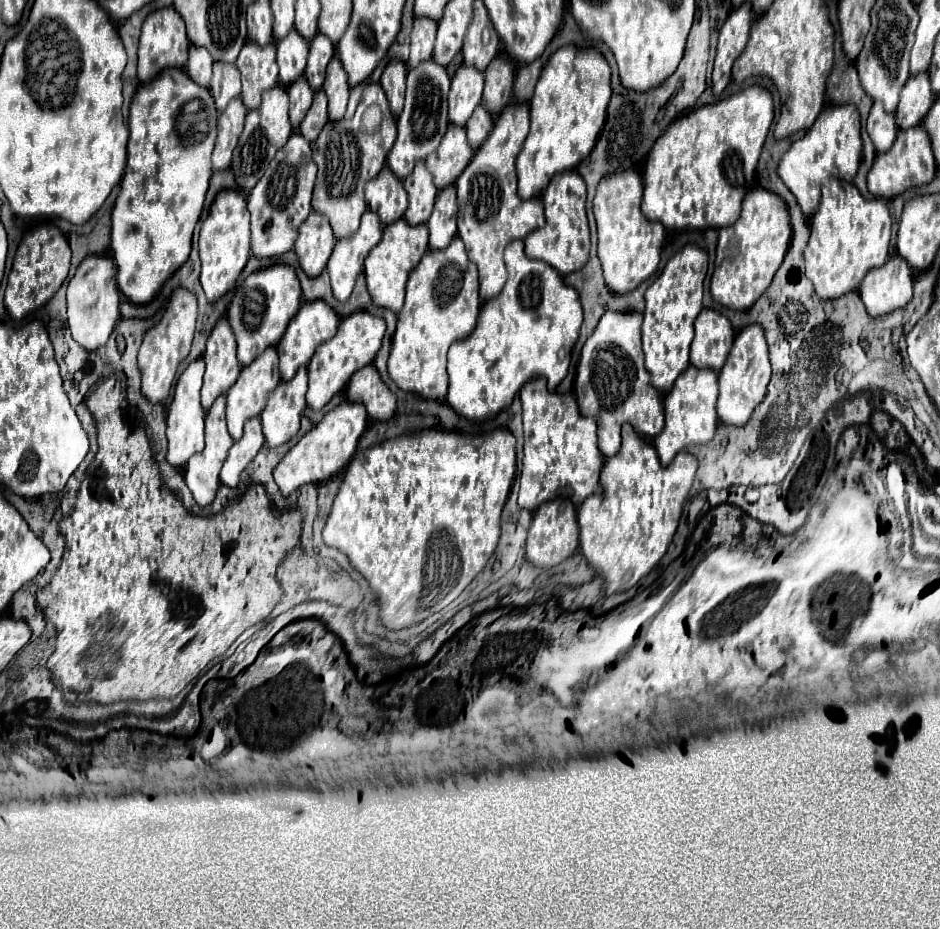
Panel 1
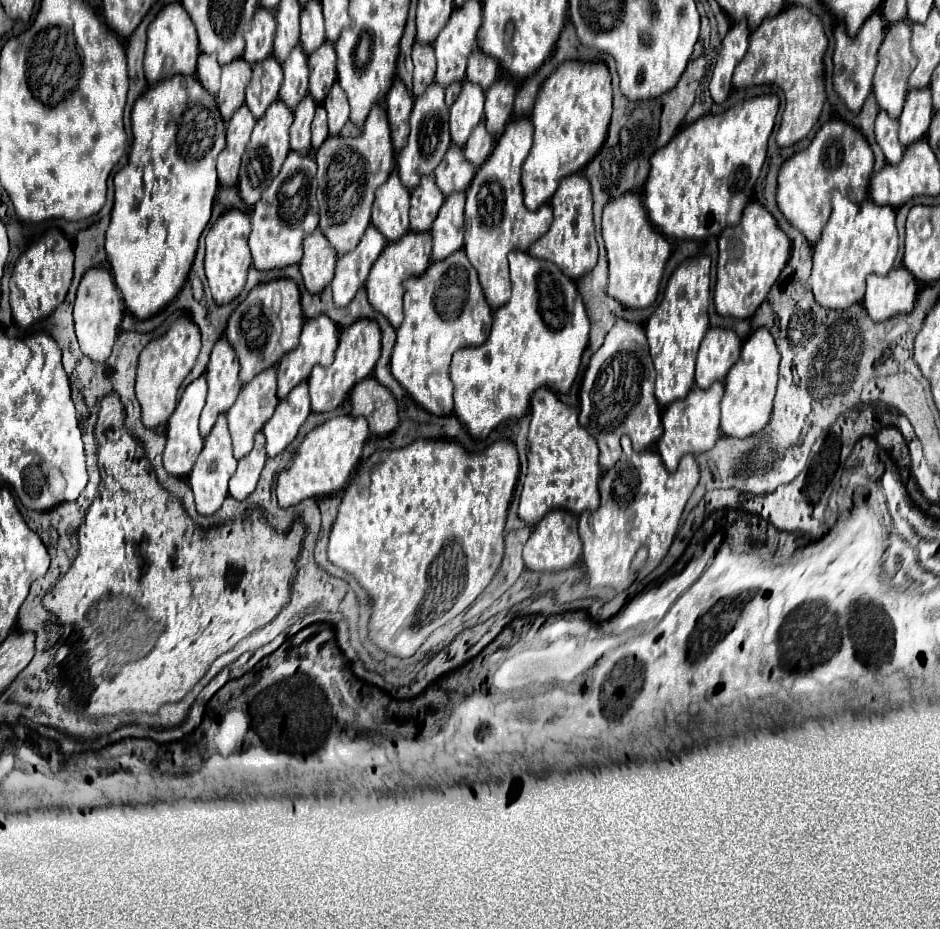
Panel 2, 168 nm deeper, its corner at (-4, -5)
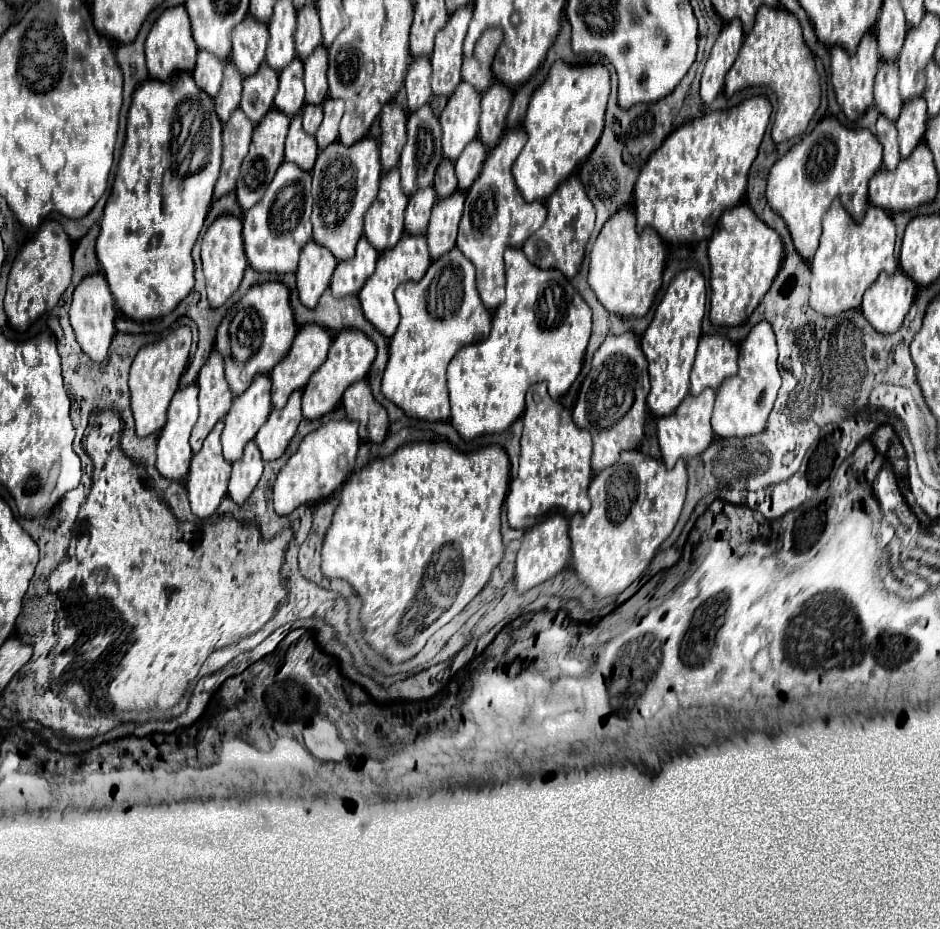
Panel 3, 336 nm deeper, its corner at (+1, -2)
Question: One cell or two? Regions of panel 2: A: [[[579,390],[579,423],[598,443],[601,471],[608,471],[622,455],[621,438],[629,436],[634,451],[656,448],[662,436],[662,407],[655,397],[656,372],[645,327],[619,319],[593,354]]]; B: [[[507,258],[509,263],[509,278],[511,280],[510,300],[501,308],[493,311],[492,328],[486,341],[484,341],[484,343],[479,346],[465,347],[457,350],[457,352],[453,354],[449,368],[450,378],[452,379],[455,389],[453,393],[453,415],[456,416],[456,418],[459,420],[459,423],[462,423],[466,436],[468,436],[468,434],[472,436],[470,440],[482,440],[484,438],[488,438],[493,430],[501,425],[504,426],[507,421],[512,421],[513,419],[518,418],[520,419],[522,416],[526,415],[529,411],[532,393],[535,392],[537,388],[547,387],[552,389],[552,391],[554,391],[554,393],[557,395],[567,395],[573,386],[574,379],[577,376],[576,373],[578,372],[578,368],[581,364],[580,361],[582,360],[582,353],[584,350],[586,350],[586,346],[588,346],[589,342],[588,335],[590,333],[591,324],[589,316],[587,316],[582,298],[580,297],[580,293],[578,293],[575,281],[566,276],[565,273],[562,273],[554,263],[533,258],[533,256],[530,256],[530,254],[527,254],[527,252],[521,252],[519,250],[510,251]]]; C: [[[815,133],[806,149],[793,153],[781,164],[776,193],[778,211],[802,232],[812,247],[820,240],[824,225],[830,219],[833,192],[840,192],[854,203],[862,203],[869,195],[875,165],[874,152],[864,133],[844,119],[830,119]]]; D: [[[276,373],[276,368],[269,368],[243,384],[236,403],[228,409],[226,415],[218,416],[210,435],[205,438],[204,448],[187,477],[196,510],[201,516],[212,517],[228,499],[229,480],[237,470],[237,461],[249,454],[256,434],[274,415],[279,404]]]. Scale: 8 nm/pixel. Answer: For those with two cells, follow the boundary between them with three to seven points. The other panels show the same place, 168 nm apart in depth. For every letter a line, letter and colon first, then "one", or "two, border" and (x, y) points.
A: one
B: one
C: one
D: two, border (225, 415), (231, 437), (232, 454), (236, 461)

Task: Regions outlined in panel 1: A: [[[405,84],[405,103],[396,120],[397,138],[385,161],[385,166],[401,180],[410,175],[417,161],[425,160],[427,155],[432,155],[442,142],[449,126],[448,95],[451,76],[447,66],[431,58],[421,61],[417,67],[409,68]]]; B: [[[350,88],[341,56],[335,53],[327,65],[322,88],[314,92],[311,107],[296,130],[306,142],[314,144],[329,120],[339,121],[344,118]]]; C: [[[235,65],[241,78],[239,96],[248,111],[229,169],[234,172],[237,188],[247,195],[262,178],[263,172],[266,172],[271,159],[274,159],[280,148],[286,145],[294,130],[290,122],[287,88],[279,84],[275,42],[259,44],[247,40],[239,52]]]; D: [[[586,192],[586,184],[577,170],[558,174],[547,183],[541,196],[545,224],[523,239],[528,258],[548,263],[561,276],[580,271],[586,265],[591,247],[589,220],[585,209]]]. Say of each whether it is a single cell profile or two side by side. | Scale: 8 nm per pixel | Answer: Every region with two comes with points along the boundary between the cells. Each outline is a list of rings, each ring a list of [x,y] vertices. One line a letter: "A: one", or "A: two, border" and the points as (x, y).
A: one
B: two, border (322, 87), (327, 98), (327, 115), (329, 119)
C: two, border (278, 84), (274, 84), (260, 96), (260, 104), (257, 107), (248, 110)
D: one

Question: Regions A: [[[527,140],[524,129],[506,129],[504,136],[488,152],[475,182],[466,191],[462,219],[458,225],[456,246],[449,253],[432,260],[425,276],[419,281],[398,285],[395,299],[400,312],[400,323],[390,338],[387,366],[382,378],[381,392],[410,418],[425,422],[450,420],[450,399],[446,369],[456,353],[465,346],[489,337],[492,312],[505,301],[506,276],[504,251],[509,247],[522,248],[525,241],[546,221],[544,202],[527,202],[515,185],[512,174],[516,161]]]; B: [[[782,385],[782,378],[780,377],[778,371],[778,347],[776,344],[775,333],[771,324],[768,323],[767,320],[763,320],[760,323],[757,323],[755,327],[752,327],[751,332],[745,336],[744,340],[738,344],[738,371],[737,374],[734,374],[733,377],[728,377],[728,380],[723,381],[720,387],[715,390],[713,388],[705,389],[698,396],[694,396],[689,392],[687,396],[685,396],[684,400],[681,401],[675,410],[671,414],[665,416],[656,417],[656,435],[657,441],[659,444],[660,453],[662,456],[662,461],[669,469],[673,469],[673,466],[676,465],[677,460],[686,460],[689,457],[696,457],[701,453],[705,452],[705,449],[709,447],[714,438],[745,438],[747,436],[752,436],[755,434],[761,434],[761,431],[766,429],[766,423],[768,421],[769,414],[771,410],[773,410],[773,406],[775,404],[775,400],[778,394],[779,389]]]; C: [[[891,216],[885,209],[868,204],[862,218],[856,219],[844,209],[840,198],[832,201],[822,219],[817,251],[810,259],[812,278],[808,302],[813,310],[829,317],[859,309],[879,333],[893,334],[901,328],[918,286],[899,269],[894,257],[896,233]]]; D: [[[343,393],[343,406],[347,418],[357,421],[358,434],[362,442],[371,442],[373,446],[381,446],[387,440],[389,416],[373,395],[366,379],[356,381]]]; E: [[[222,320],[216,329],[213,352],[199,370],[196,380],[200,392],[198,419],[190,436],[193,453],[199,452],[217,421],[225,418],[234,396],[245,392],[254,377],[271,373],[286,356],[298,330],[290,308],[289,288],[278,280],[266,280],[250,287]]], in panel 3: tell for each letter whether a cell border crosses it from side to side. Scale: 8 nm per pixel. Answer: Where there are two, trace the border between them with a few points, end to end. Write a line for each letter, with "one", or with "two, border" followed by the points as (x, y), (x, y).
A: two, border (456, 245), (475, 269), (475, 285), (479, 298), (491, 312)
B: two, border (716, 390), (710, 419), (713, 433), (716, 436)
C: two, border (899, 269), (891, 274), (883, 271), (865, 289), (859, 308)
D: one
E: two, border (215, 348), (224, 361), (225, 380), (234, 395)

